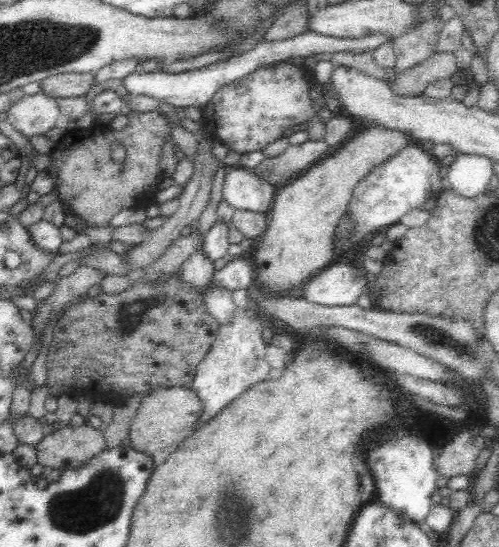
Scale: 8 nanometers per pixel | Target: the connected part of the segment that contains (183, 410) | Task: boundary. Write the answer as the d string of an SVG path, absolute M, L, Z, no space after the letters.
M192 387L157 388L140 401L139 407L130 420L128 438L131 448L152 457L164 455L175 448L195 427L201 415L201 400Z

